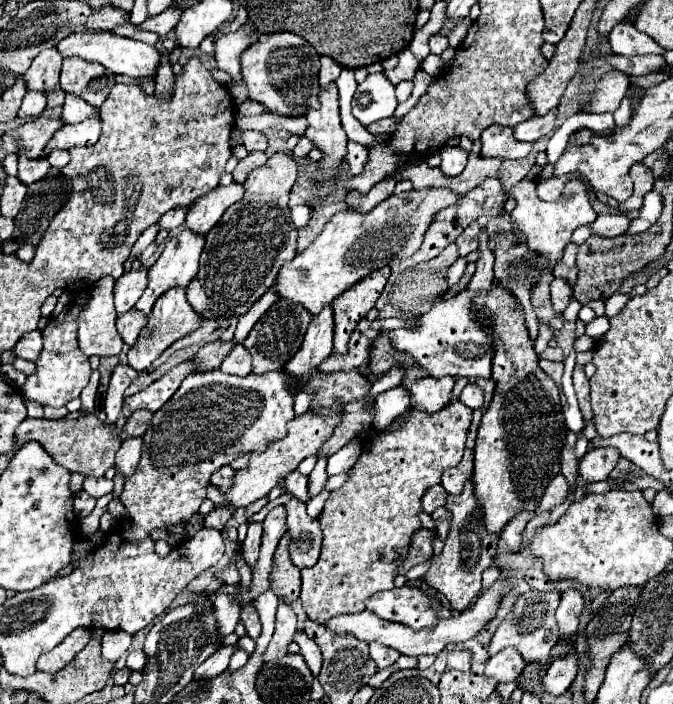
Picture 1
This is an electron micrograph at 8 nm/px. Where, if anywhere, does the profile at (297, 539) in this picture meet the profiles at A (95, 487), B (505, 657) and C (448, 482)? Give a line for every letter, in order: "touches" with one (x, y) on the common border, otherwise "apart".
A: apart
B: apart
C: apart

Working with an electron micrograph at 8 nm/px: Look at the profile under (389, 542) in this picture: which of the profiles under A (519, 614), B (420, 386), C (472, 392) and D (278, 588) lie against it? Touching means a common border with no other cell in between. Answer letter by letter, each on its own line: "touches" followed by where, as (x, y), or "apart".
A: apart
B: touches (428, 411)
C: touches (465, 405)
D: touches (300, 584)

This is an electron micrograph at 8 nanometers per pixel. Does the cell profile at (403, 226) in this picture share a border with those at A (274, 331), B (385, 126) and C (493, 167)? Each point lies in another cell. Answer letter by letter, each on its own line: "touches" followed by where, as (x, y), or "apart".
A: touches (297, 303)
B: apart
C: touches (448, 188)

